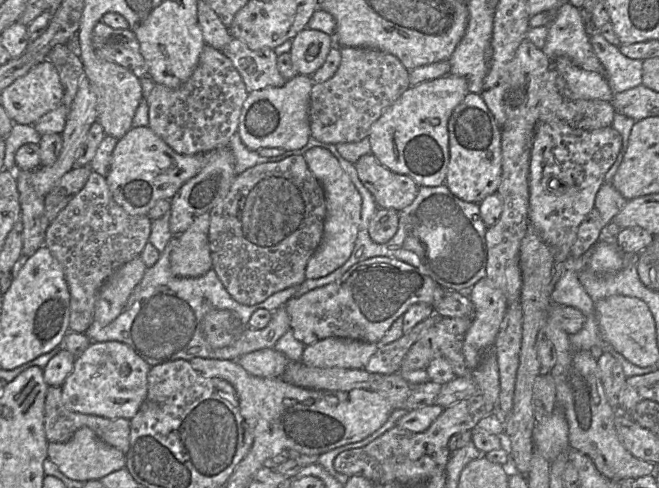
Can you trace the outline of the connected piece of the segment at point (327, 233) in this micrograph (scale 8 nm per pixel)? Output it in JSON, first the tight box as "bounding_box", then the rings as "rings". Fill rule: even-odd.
{"bounding_box":[304,147,362,279],"rings":[[[315,147],[308,150],[304,158],[312,174],[321,183],[326,198],[326,218],[322,239],[305,270],[306,279],[317,279],[341,267],[351,256],[361,221],[362,198],[331,152]]]}

